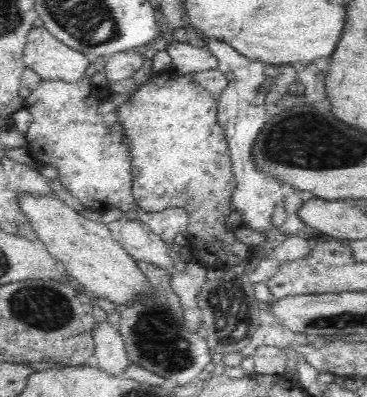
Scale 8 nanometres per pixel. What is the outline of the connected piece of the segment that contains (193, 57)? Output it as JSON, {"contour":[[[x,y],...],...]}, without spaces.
{"contour":[[[172,41],[167,46],[167,52],[179,75],[198,74],[218,69],[218,59],[209,50],[192,46],[188,42]]]}

